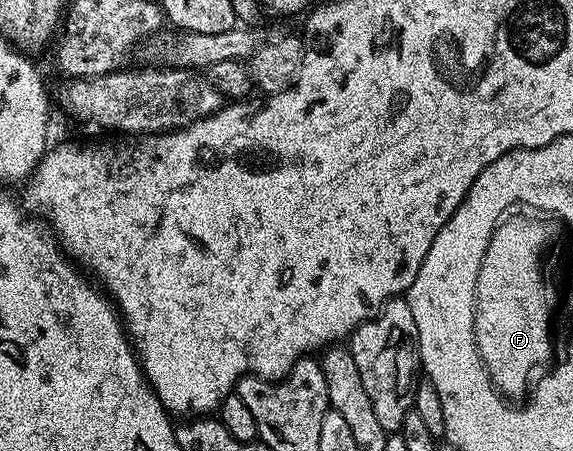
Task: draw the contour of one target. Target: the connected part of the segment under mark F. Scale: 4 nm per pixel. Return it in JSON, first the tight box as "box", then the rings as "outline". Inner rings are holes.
{"box":[476,222,554,399],"outline":[[[536,222],[508,223],[496,235],[480,275],[480,346],[476,350],[493,386],[509,399],[523,398],[529,392],[532,372],[539,365],[547,366],[554,357],[554,350],[548,346],[545,325],[550,295],[544,295],[544,287],[538,275],[538,253],[546,236],[544,226],[536,225]]]}

